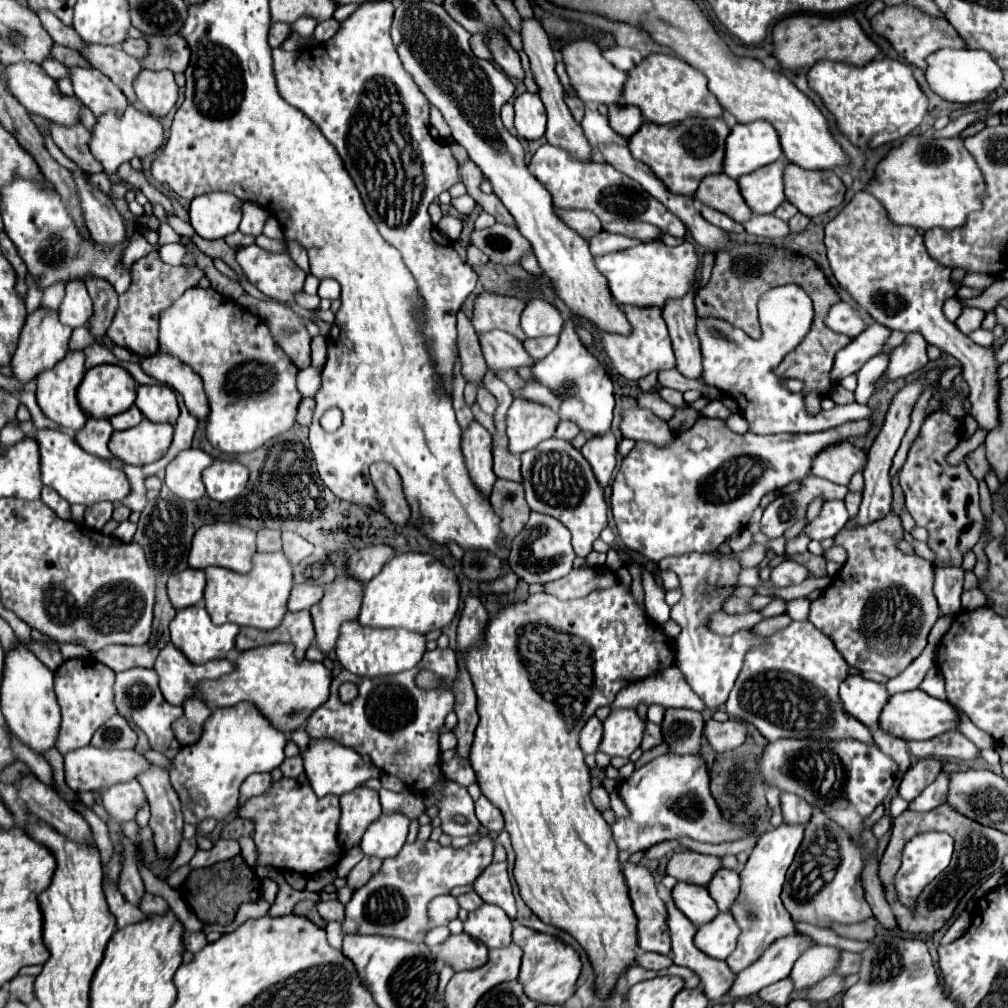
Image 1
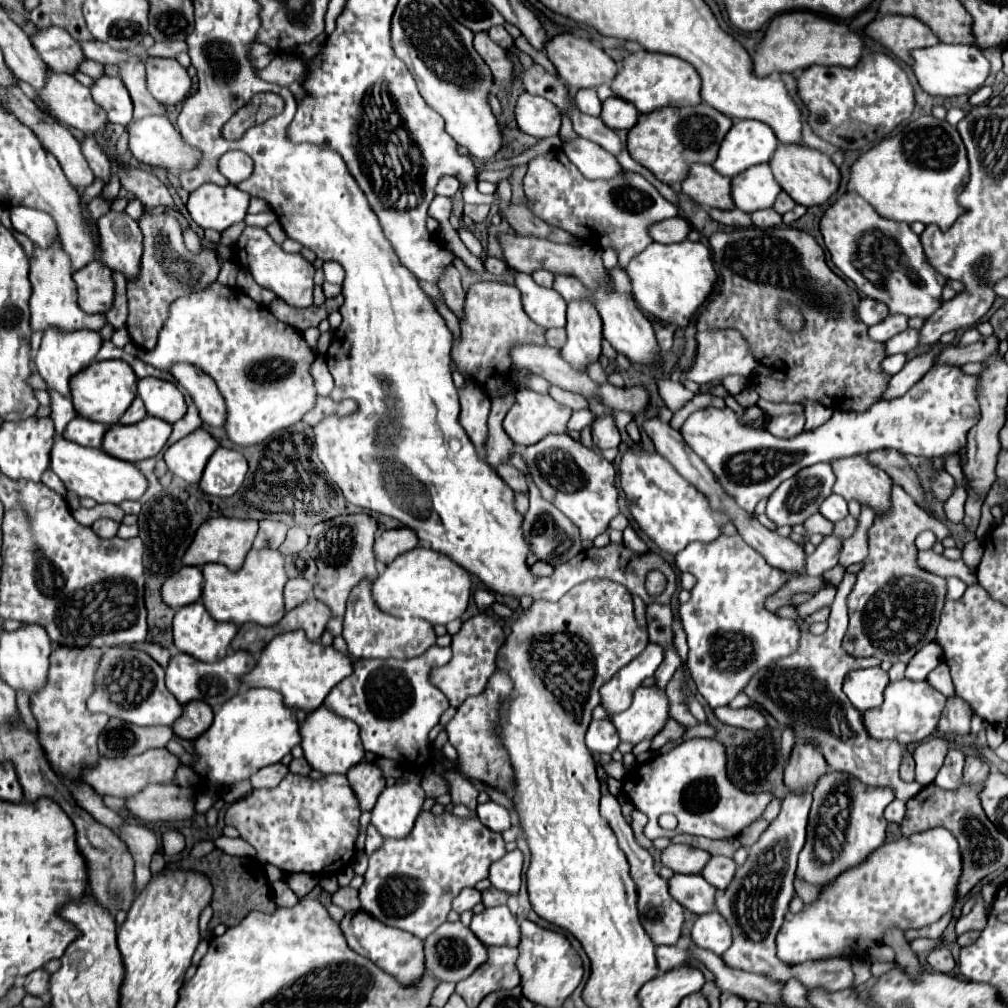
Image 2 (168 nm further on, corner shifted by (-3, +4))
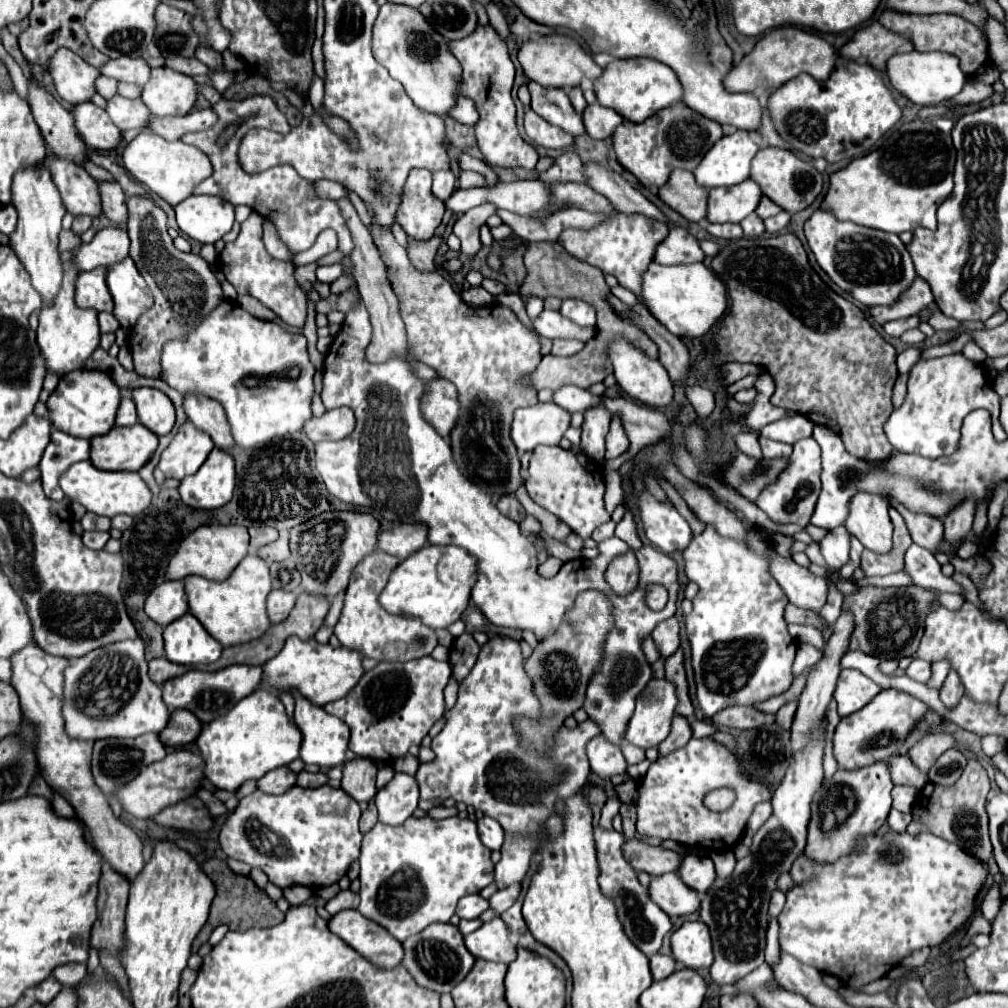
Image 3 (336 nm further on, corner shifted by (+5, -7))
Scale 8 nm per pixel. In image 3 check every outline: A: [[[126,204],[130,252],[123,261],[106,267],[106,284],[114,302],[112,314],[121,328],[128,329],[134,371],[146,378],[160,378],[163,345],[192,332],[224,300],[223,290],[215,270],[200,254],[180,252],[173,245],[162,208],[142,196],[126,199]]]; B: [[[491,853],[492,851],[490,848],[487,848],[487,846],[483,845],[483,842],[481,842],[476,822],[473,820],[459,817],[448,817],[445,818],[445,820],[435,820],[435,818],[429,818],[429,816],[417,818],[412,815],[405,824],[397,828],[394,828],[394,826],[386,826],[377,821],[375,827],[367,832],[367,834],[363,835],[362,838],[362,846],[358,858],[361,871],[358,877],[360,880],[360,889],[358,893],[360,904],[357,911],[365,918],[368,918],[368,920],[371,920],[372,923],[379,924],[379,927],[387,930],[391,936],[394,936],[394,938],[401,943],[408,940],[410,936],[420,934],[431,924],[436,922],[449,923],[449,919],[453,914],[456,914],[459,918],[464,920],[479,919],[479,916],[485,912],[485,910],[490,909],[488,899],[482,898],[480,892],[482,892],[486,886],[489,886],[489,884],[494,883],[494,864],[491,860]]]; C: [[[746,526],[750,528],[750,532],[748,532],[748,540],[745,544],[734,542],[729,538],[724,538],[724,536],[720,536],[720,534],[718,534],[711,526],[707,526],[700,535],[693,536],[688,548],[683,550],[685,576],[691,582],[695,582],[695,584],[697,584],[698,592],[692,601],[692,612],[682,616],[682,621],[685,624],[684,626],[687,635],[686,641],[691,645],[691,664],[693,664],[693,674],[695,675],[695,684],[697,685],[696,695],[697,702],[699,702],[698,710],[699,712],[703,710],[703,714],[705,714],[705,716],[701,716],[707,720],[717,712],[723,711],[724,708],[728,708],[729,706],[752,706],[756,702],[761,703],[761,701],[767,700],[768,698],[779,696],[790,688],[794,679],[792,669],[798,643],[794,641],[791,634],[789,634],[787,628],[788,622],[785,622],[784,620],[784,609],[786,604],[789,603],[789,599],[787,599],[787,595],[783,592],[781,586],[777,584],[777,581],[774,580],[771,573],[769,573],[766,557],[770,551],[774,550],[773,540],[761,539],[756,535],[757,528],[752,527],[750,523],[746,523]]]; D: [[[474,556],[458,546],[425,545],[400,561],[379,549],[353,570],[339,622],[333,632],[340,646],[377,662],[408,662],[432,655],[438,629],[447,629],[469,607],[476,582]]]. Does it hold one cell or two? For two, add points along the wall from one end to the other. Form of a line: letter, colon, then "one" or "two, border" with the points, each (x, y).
A: two, border (128, 254), (138, 273), (144, 279), (153, 301), (134, 323), (127, 328)
B: two, border (479, 894), (471, 893), (464, 895), (457, 902), (454, 913)
C: one
D: two, border (400, 561), (391, 570), (378, 594), (378, 603), (395, 615), (418, 617), (436, 630)

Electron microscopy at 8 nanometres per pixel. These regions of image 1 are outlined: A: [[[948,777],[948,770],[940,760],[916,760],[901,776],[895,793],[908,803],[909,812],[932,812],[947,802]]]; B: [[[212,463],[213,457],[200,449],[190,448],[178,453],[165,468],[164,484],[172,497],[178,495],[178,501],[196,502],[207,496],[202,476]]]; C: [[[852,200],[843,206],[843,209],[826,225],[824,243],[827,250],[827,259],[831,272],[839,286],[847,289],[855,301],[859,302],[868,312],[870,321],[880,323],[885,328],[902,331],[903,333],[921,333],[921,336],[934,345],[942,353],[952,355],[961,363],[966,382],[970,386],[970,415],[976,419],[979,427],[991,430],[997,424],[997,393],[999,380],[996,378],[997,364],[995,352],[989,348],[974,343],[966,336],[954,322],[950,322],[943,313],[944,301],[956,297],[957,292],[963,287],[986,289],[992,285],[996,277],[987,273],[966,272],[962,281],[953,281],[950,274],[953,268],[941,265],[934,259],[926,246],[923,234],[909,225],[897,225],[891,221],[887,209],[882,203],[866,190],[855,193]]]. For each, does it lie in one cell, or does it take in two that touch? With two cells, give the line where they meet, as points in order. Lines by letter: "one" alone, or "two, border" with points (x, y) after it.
A: two, border (944, 768), (926, 786), (908, 804)
B: one
C: one

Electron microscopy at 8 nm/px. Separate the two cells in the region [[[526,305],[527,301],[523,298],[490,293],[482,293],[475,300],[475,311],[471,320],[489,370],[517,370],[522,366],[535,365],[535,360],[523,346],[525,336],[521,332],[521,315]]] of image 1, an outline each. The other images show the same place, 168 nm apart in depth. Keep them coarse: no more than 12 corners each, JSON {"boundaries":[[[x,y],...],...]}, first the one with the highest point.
{"boundaries":[[[482,293],[472,324],[477,334],[503,330],[524,342],[527,301]],[[503,330],[478,334],[489,370],[535,365],[522,340]]]}

